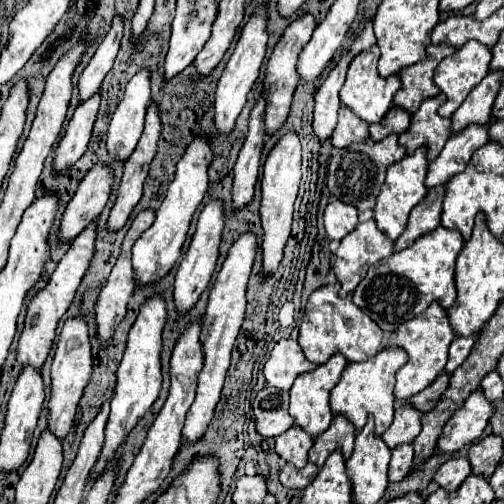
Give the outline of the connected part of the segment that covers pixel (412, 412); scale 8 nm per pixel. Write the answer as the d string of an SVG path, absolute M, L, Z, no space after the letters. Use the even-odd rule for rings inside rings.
M398 402L394 422L390 428L382 434L382 440L388 444L388 448L396 448L400 444L412 442L422 428L422 412L418 412L410 402Z

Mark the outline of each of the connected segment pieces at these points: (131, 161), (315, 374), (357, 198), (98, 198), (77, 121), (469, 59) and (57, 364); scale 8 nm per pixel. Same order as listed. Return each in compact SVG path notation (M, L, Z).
M152 102L148 108L148 114L146 114L146 126L144 126L142 138L136 144L132 156L126 160L126 166L124 166L124 176L120 180L118 198L116 198L116 204L114 204L110 218L108 218L110 230L120 230L126 224L134 206L140 202L142 186L148 176L150 164L154 160L160 132L162 132L160 110L158 110L158 104Z
M338 352L328 362L316 366L316 370L298 376L294 386L292 386L292 390L290 390L290 416L296 420L298 426L302 426L312 436L322 434L330 426L330 422L332 422L334 414L330 412L330 392L338 384L340 374L342 374L346 362L348 360Z
M396 134L386 136L380 142L362 142L362 144L350 144L348 148L334 150L328 166L328 190L332 196L346 204L354 204L360 212L374 210L378 192L384 184L386 170L390 164L402 160L406 156L406 148L398 142Z
M104 162L96 164L84 176L74 198L66 206L66 212L60 224L60 236L64 240L68 242L74 240L76 234L80 234L90 220L100 216L100 212L104 210L110 198L112 184L114 184L114 170Z
M96 92L96 96L90 96L90 100L86 102L80 102L78 108L74 110L74 116L68 122L66 134L60 140L58 150L56 150L56 158L54 158L56 170L64 170L72 166L86 150L98 106L100 106L100 92Z
M470 40L458 48L452 56L444 58L436 72L434 82L448 96L448 100L438 108L440 116L452 116L458 110L458 104L476 88L482 78L490 72L490 48Z
M82 314L66 320L60 342L56 346L56 356L52 362L52 398L50 398L50 418L48 418L48 430L52 430L58 438L64 438L74 422L76 406L78 400L82 398L82 390L88 384L94 368L94 356L92 356L92 346L90 346L90 336L88 336L88 324Z

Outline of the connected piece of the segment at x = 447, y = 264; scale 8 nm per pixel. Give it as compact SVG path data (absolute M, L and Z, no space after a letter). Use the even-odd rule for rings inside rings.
M444 226L420 236L406 250L394 252L386 260L370 266L370 272L354 290L354 304L360 306L386 334L392 334L398 324L410 320L412 316L422 314L434 300L448 310L456 300L454 264L462 246L462 234Z

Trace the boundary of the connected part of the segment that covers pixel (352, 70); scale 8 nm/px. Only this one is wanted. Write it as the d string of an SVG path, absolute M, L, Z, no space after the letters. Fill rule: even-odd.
M374 44L370 50L364 50L364 52L360 52L358 56L354 56L354 60L352 60L350 66L348 66L346 82L344 82L342 90L340 90L340 100L342 100L342 104L346 104L356 116L360 116L362 120L366 120L366 122L370 122L370 124L382 120L382 116L384 116L384 114L390 110L390 106L392 106L394 94L396 94L398 88L402 86L402 80L400 80L398 74L388 76L388 78L378 76L378 70L376 70L378 58L380 58L380 50L378 50L376 44Z

